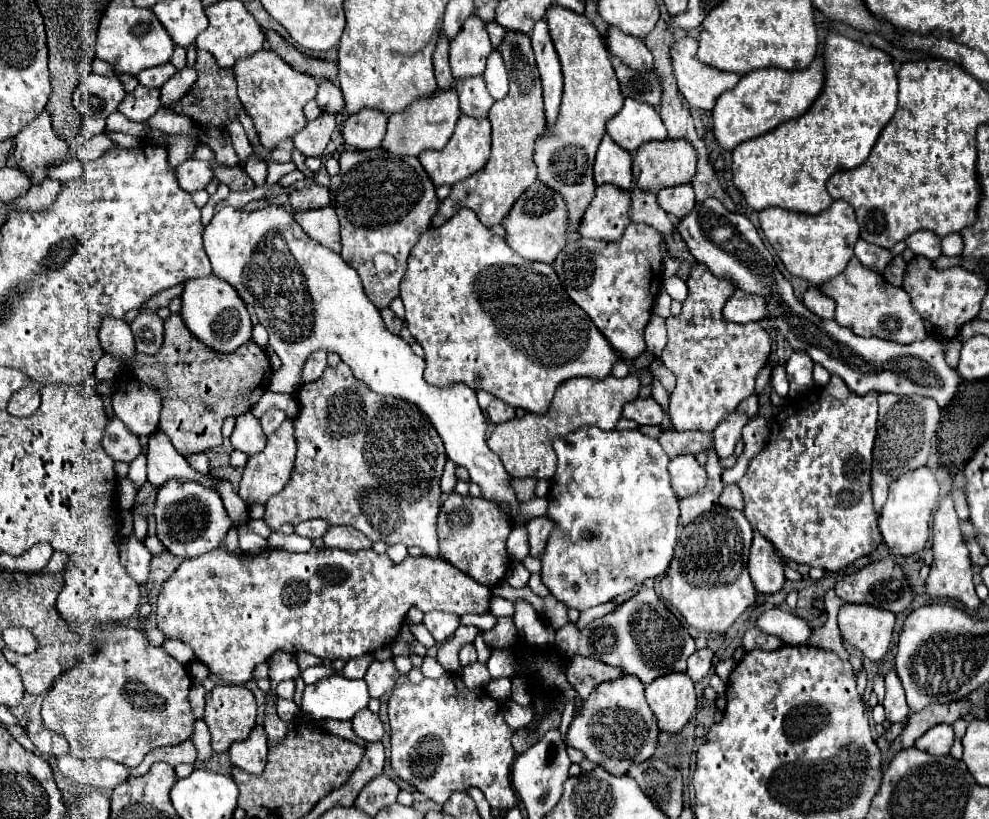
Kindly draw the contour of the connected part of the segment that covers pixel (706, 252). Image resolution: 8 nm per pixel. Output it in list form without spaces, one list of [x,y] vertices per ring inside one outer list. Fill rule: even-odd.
[[[708,197],[702,203],[696,203],[690,215],[680,219],[676,231],[696,261],[706,265],[716,277],[730,277],[742,291],[762,295],[768,301],[774,325],[788,339],[792,349],[806,351],[814,363],[820,363],[830,375],[838,375],[856,395],[866,395],[870,391],[920,395],[934,399],[940,409],[954,399],[962,377],[958,377],[956,367],[946,363],[940,339],[926,337],[924,341],[900,345],[886,339],[858,337],[836,321],[820,319],[794,297],[792,285],[778,271],[774,257],[762,243],[756,227],[744,215],[728,211],[718,199]]]

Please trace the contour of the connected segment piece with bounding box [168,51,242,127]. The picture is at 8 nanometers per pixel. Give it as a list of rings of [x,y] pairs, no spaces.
[[[198,51],[194,69],[198,71],[196,85],[180,99],[178,105],[172,105],[168,109],[180,115],[188,115],[202,127],[226,127],[236,117],[236,113],[242,109],[242,103],[236,95],[236,79],[234,79],[232,69],[228,69],[226,73],[222,67],[216,65],[216,59],[208,51]]]

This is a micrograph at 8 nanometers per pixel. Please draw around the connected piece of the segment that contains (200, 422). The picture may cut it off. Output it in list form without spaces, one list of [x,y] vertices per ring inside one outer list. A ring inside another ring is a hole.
[[[178,313],[170,315],[164,321],[164,345],[158,355],[142,355],[136,353],[132,361],[132,371],[140,381],[146,381],[148,385],[154,385],[158,391],[166,391],[168,395],[162,395],[162,413],[160,413],[160,429],[168,435],[172,445],[180,455],[190,455],[190,453],[200,453],[206,449],[212,449],[216,445],[222,445],[222,423],[226,417],[238,417],[246,411],[250,411],[258,399],[264,395],[268,389],[272,369],[270,369],[270,359],[268,353],[258,347],[254,341],[246,341],[236,353],[218,353],[210,349],[208,345],[202,345],[188,327],[184,325],[182,317]]]

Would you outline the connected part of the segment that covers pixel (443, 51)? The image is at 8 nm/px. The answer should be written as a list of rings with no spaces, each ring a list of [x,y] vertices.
[[[440,33],[438,43],[436,43],[436,51],[434,51],[434,75],[438,81],[438,87],[448,89],[454,83],[454,77],[450,73],[450,65],[448,65],[448,39]]]

